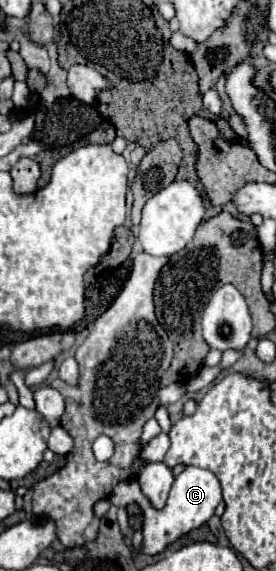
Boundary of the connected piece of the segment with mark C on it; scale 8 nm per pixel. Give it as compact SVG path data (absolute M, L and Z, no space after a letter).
M185 467L177 477L175 483L171 487L167 505L163 507L163 511L155 511L149 503L145 503L145 511L143 511L143 553L147 555L155 555L161 553L169 543L173 543L175 539L179 539L181 535L189 533L191 529L201 527L203 523L207 523L213 513L215 507L221 503L221 483L219 479L201 467Z

